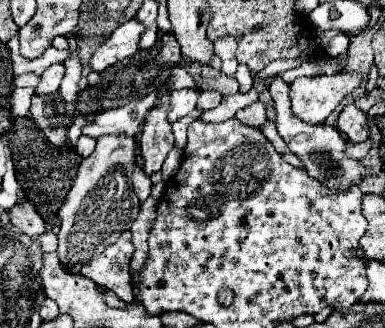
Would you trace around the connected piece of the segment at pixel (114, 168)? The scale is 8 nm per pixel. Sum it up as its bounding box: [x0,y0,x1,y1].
[58,133,140,273]

